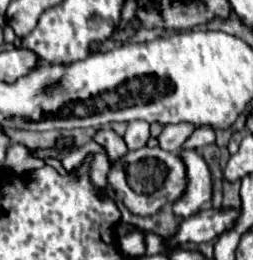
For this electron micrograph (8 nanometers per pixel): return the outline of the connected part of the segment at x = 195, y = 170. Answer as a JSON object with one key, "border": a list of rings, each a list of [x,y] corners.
{"border":[[[181,148],[179,156],[185,164],[185,176],[187,176],[187,186],[185,192],[179,200],[173,202],[173,212],[175,216],[187,218],[197,214],[203,206],[211,202],[211,172],[207,168],[207,162],[197,150]]]}

